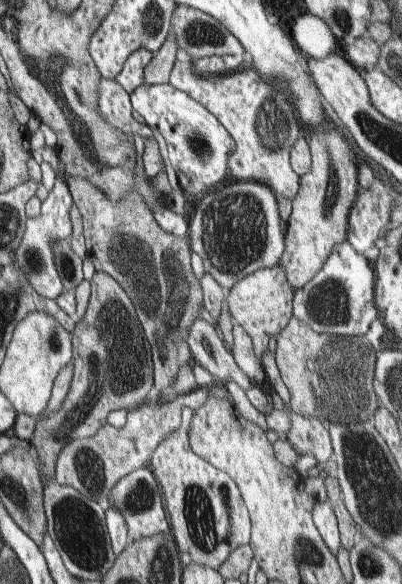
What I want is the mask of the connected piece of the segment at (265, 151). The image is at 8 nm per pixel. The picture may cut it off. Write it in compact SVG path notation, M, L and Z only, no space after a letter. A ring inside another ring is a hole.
M179 49L168 82L172 87L181 89L198 103L204 105L234 138L236 149L227 157L227 171L229 171L232 180L244 179L262 182L273 189L276 197L282 196L293 200L300 186L299 175L292 169L290 163L290 150L294 142L303 135L303 130L291 95L277 79L276 82L272 80L267 82L250 67L245 66L239 72L226 73L226 75L205 76L194 73L193 62L188 50Z

